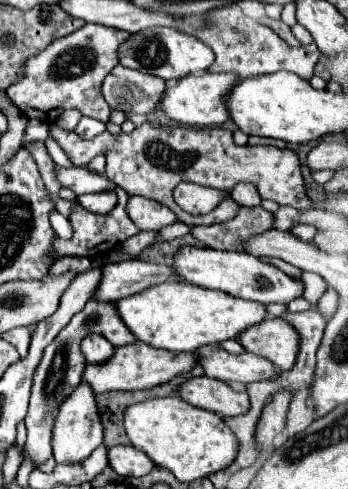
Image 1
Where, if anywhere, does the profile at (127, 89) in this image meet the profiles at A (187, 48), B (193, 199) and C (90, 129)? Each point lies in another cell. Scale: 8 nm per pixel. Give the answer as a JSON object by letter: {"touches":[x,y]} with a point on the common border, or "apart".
{"A":{"touches":[143,72]},"B":"apart","C":"apart"}

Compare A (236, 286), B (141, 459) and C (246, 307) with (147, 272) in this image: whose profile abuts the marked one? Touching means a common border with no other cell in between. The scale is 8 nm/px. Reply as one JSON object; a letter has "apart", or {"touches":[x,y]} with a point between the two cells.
{"A":{"touches":[173,272]},"B":"apart","C":{"touches":[145,289]}}

